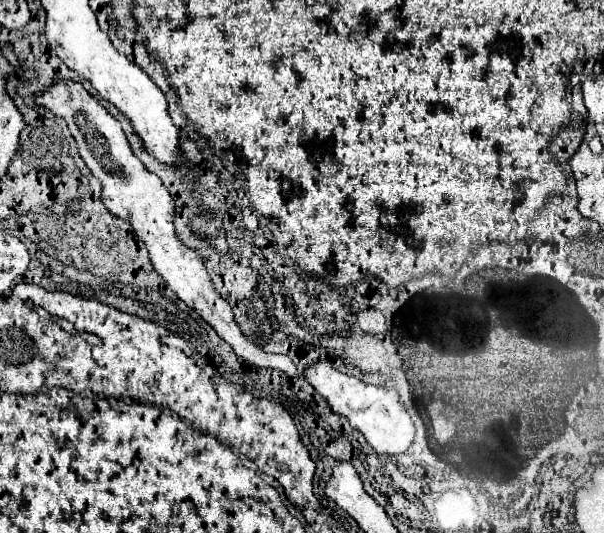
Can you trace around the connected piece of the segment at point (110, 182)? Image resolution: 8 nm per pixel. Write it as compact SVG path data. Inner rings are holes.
M61 79L51 83L43 93L37 93L33 101L57 117L63 117L69 125L69 131L77 143L79 155L103 185L101 189L101 203L109 209L111 215L131 223L131 227L137 231L137 237L147 245L153 269L163 277L163 281L177 293L181 301L187 303L187 307L195 309L215 331L217 335L227 341L233 351L239 357L245 357L247 363L255 367L267 367L267 369L279 369L289 377L303 377L303 371L293 365L293 361L287 355L271 355L265 353L259 345L253 345L249 341L239 325L235 323L233 309L231 305L219 295L215 289L207 269L205 261L199 255L199 251L189 249L187 245L181 243L181 239L175 233L175 201L171 193L165 189L165 185L159 181L157 175L149 173L145 165L133 155L131 145L119 125L117 119L109 115L109 111L91 95L87 89L73 79Z

